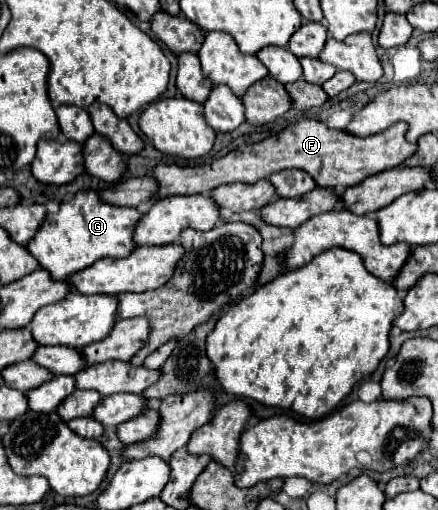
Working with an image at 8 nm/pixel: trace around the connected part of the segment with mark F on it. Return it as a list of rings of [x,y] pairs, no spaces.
[[[304,119],[294,125],[288,125],[280,133],[270,135],[260,143],[238,147],[212,163],[188,165],[188,167],[176,163],[156,165],[152,173],[156,175],[156,183],[158,183],[156,199],[168,195],[194,195],[194,193],[204,195],[210,189],[226,183],[256,183],[284,169],[306,171],[316,181],[316,185],[342,191],[346,187],[362,183],[370,175],[402,165],[404,159],[408,159],[416,151],[416,145],[408,143],[404,135],[406,135],[406,123],[396,123],[376,135],[354,137],[346,131],[330,129],[322,121]]]

